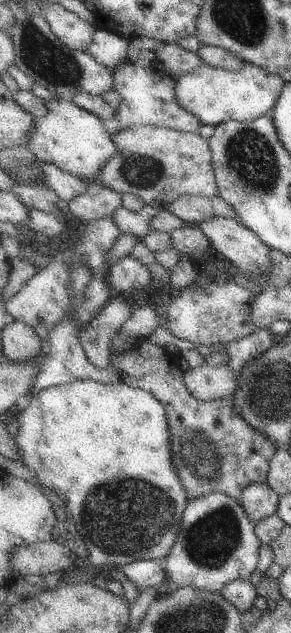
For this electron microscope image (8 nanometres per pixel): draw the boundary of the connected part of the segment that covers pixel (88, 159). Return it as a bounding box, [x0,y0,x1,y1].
[28,98,119,181]

